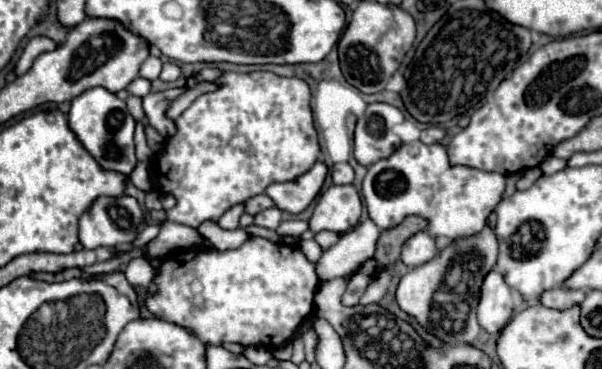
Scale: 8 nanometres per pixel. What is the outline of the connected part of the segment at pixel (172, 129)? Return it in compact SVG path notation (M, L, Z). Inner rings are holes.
M181 85L181 87L165 89L159 93L149 93L147 97L143 97L143 109L145 109L145 115L149 119L149 125L165 139L173 137L177 133L177 125L173 119L167 117L167 109L185 91L187 91L187 85Z

